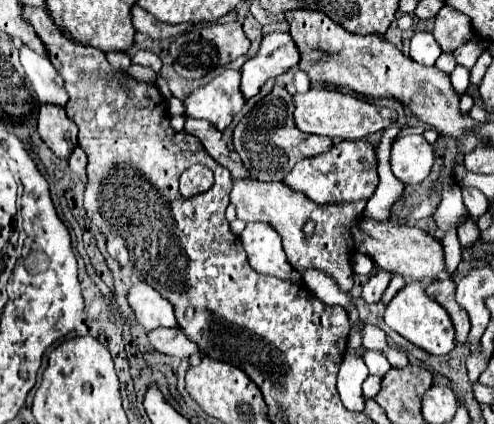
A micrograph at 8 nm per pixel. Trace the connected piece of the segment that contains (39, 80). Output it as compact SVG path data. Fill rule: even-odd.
M22 45L20 47L20 63L22 63L26 77L30 79L40 103L54 103L60 107L64 107L68 103L64 81L54 71L54 65L50 63L48 57L36 55L36 51Z

